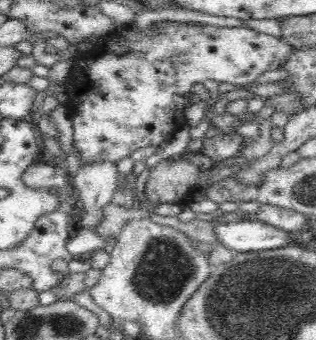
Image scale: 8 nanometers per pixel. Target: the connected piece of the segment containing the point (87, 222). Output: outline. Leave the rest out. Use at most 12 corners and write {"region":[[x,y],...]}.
{"region":[[117,163],[82,164],[73,182],[96,231],[119,187]]}

